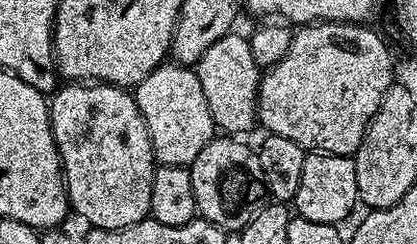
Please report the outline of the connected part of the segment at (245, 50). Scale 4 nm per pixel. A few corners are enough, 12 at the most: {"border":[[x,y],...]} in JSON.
{"border":[[224,35],[196,64],[219,131],[258,122],[249,37]]}

